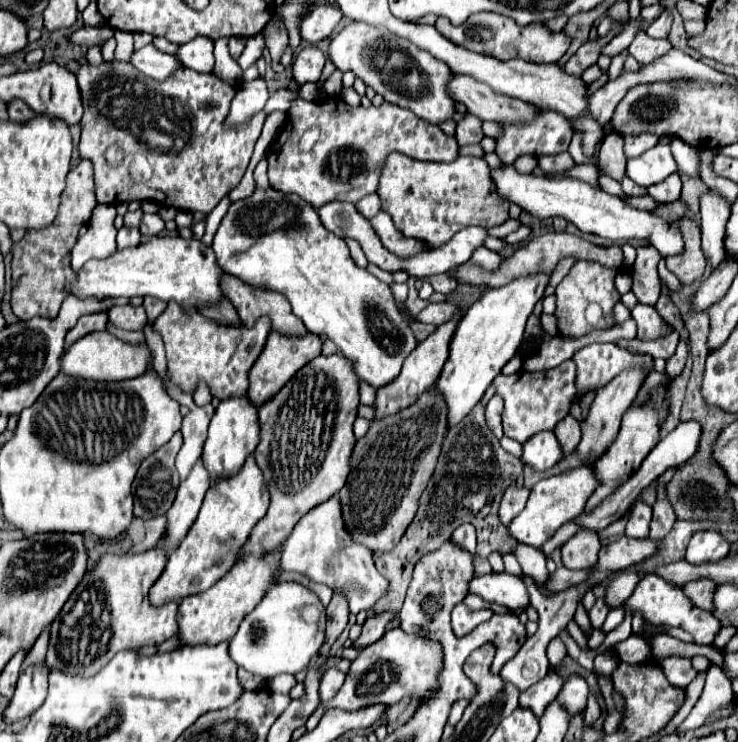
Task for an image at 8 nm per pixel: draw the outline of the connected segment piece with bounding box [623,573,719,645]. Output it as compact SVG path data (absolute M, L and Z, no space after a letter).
M647 573L637 583L637 589L629 597L629 601L625 601L623 607L631 613L641 613L647 623L681 627L681 629L685 629L687 633L693 635L695 643L701 643L701 645L711 645L715 633L719 631L719 621L711 613L697 609L691 603L691 599L685 597L685 593L681 593L681 589L677 589L677 585L669 585L669 581L661 581L661 577L657 577L657 573Z

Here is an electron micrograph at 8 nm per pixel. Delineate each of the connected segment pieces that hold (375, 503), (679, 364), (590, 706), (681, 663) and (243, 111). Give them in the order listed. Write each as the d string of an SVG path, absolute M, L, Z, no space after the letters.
M431 387L411 407L373 421L367 435L357 439L351 473L339 491L343 523L355 543L369 547L373 553L391 551L399 543L415 517L419 495L435 469L445 433L447 405Z
M681 343L681 347L677 349L677 353L675 353L671 359L667 359L667 375L669 375L671 379L673 379L673 377L677 377L677 375L681 373L681 369L683 369L685 361L687 361L685 343Z
M591 691L589 693L589 703L587 703L587 709L585 709L587 725L591 725L599 715L601 715L601 709L599 709L599 701L597 701L597 691Z
M667 657L659 661L659 665L663 665L667 679L679 687L687 687L697 675L697 671L691 667L691 661L687 657Z
M255 79L255 81L243 81L237 87L237 93L231 101L231 109L229 115L225 119L225 125L241 125L245 123L249 117L253 117L255 113L259 113L263 109L263 105L267 103L267 87L263 79Z

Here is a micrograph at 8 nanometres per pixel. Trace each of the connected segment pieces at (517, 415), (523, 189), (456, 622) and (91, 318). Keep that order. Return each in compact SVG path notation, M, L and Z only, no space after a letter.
M565 361L555 369L541 371L541 373L525 373L519 371L515 375L499 373L493 381L497 393L505 399L503 411L503 431L507 437L525 443L531 435L553 429L563 417L569 415L569 407L573 397L577 397L577 389L573 387L575 381L575 365L573 361Z
M511 165L491 171L493 183L497 187L497 193L507 199L509 203L517 203L521 209L529 211L531 215L539 219L547 217L565 217L573 225L577 225L583 233L597 233L601 237L613 239L613 241L629 241L629 239L641 239L651 243L663 257L677 255L683 251L683 239L679 233L677 221L663 221L661 217L651 215L649 211L639 211L629 205L625 205L619 197L613 197L605 193L603 189L591 187L585 181L571 179L571 177L547 177L547 175L521 175Z
M459 603L455 609L453 609L453 615L451 615L451 625L453 625L453 631L457 637L463 637L467 635L469 631L473 631L479 623L491 619L493 611L491 609L481 609L481 611L471 611L467 609L463 603Z
M101 311L101 313L89 313L89 315L83 315L77 325L73 329L69 329L65 341L67 341L67 347L77 341L79 337L91 333L91 331L105 331L107 329L107 323L109 323L109 317L107 317L107 311Z

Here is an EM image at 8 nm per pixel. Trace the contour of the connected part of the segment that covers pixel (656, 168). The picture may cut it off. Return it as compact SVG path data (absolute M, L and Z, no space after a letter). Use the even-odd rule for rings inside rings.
M655 145L643 155L627 159L627 175L641 187L661 183L673 171L677 171L677 163L669 145Z

